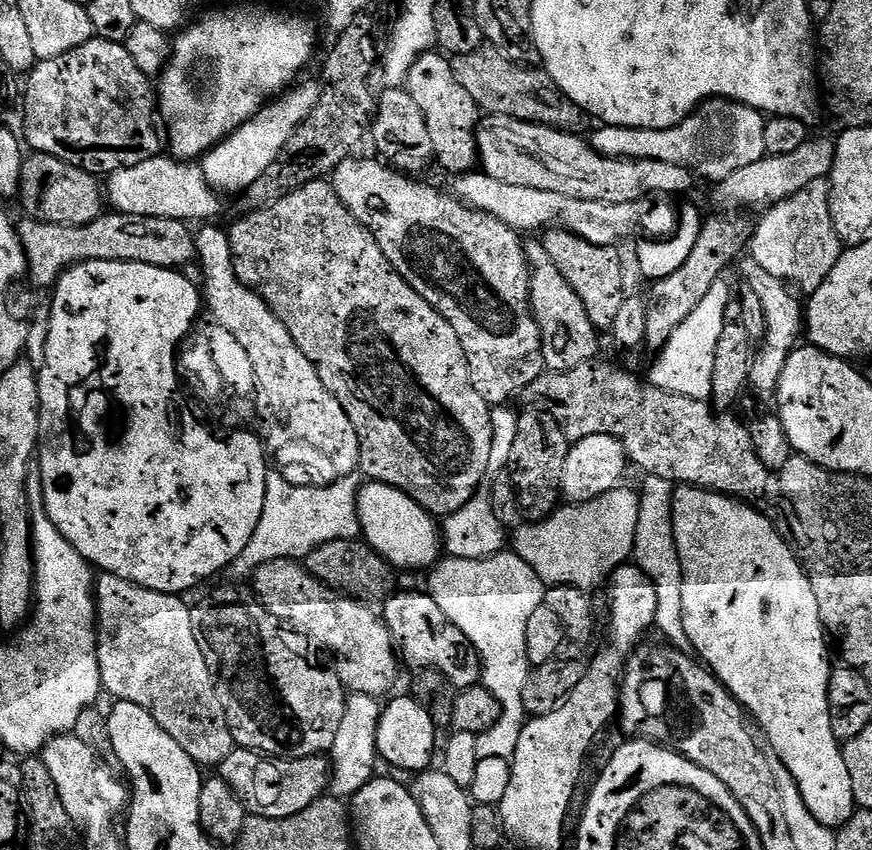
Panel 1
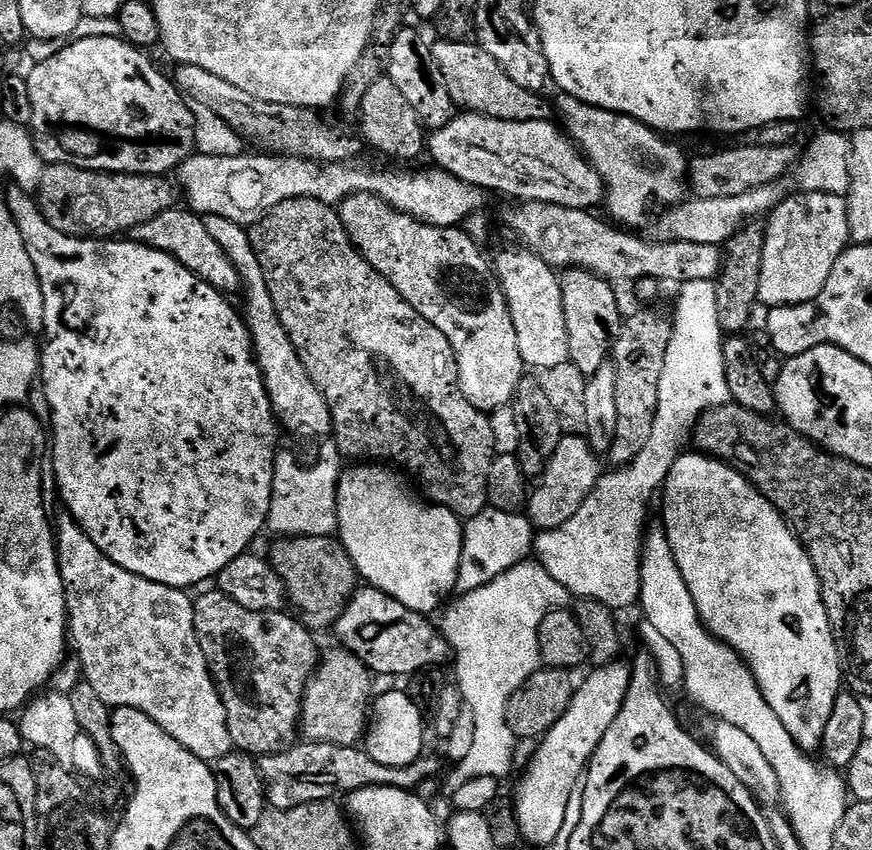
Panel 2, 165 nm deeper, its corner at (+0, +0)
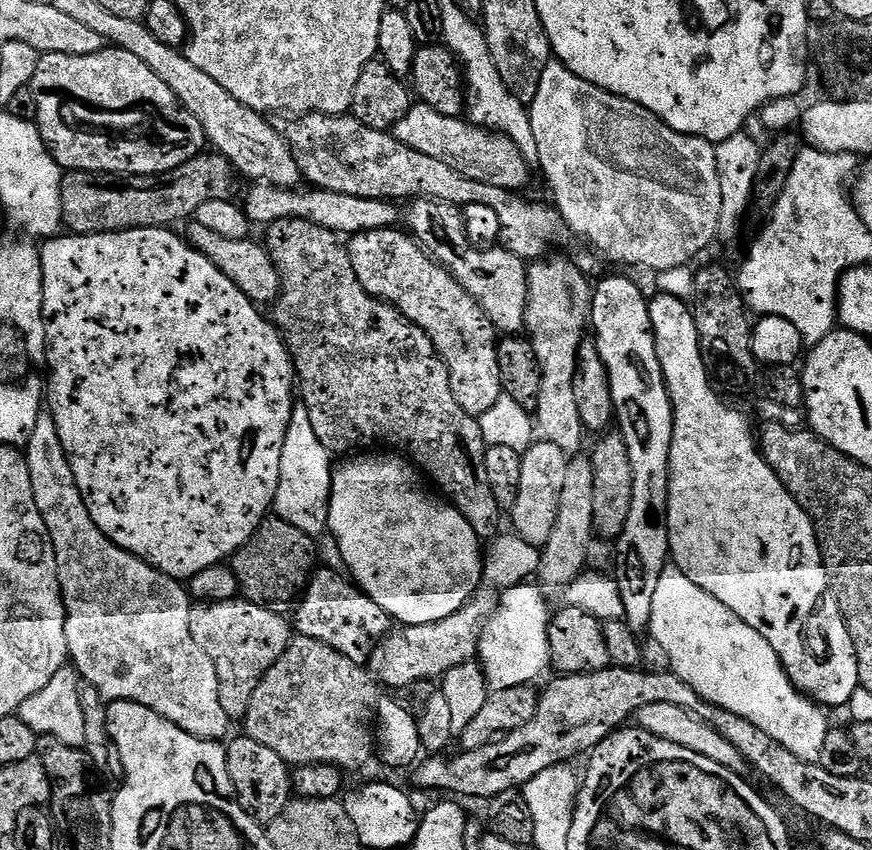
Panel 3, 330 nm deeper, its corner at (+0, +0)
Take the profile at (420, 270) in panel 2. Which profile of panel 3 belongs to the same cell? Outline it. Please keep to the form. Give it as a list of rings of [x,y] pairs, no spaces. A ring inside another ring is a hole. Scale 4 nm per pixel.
[[[399,227],[366,230],[347,241],[350,266],[371,296],[384,300],[428,333],[450,374],[454,402],[466,414],[479,417],[502,395],[498,374],[498,333],[478,302],[446,268],[433,260],[407,231]]]

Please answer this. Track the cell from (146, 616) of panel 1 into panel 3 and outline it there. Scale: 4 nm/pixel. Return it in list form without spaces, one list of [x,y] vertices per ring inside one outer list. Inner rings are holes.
[[[41,411],[23,453],[30,466],[34,503],[38,505],[38,514],[42,514],[42,522],[46,522],[58,562],[58,582],[68,615],[66,642],[71,667],[76,669],[81,681],[94,686],[106,702],[138,702],[162,714],[162,718],[174,722],[174,726],[186,730],[186,734],[194,734],[194,738],[223,741],[229,735],[230,721],[226,710],[222,710],[222,698],[218,698],[214,662],[190,634],[193,601],[189,589],[181,581],[171,580],[157,568],[122,550],[94,526],[94,518],[90,518],[90,510],[86,510],[78,482],[74,482],[74,470],[66,458],[66,450],[62,450],[62,438],[58,438],[58,426],[54,426],[51,411]]]

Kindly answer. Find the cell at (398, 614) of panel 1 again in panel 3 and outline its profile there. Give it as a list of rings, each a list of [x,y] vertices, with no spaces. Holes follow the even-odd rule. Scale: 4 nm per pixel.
[[[323,566],[313,571],[312,579],[295,605],[294,628],[299,635],[324,642],[355,664],[367,665],[376,645],[393,631],[394,621],[378,602],[369,598],[347,575],[344,576]]]

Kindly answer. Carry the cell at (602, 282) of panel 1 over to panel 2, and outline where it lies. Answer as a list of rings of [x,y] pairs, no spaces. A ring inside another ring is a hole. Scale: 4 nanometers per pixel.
[[[581,268],[563,269],[560,276],[562,306],[566,314],[566,330],[570,342],[569,361],[587,378],[598,374],[613,355],[616,337],[620,332],[622,319],[615,298],[613,281],[604,280],[593,272]]]

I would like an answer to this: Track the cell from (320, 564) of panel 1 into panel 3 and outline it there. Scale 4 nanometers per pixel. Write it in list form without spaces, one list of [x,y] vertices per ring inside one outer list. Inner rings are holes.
[[[275,514],[265,516],[252,537],[230,560],[232,573],[238,578],[240,596],[252,604],[273,610],[279,609],[279,604],[291,605],[307,588],[317,567],[316,548],[312,544],[315,544],[313,537],[302,534],[298,526],[290,526],[290,522]]]

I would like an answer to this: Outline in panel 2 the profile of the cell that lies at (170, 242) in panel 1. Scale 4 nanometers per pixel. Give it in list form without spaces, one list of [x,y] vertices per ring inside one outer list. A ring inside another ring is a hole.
[[[187,207],[171,208],[150,218],[150,222],[142,222],[138,226],[134,226],[130,236],[137,244],[145,244],[154,250],[162,250],[166,254],[170,254],[170,258],[182,262],[182,266],[186,266],[186,270],[190,270],[195,276],[202,278],[202,282],[214,286],[214,290],[225,294],[241,291],[240,275],[238,270],[234,270],[234,262],[230,262],[226,250],[222,250],[222,246],[218,246],[218,242],[214,242],[214,238],[206,231],[204,217]]]

